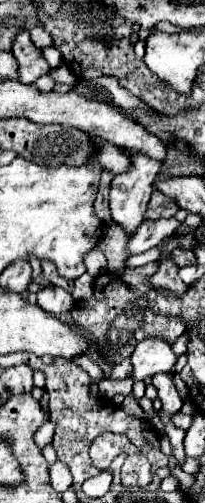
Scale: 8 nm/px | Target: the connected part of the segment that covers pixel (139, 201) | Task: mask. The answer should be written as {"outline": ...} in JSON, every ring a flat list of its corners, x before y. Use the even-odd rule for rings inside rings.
{"outline":[[134,153,130,173,112,179,110,209,112,219,128,233,134,233,144,221,146,203,152,195,152,183,158,177,158,161,150,161,144,153]]}

